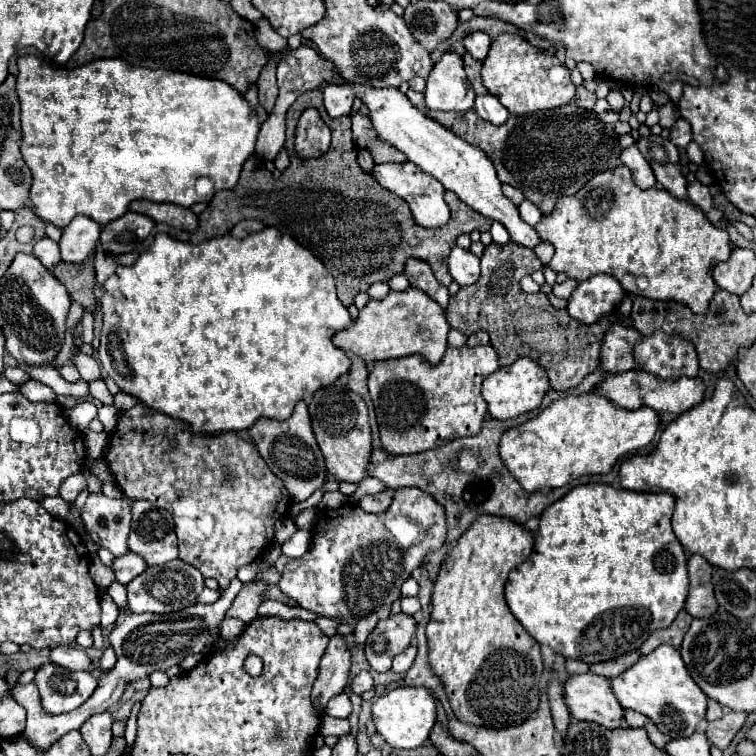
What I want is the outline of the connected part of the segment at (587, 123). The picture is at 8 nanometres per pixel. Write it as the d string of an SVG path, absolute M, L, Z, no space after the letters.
M565 104L559 108L551 108L545 112L533 112L533 114L523 114L523 116L509 116L505 124L495 126L485 122L483 118L477 116L475 110L467 110L467 112L427 112L429 118L437 120L441 126L445 126L447 130L451 130L453 134L459 134L463 140L479 146L495 164L497 176L503 184L511 184L519 190L523 190L525 198L531 200L533 204L537 204L541 208L543 214L549 214L557 202L557 198L561 196L569 196L569 194L577 194L581 190L583 184L587 184L595 174L605 172L605 170L613 170L619 164L619 154L621 154L621 146L617 140L617 134L613 130L611 124L605 124L599 120L599 116L595 112L583 110L579 106Z

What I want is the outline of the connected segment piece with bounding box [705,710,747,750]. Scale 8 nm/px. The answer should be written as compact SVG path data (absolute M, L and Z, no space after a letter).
M727 710L727 714L719 720L713 720L707 724L707 738L713 746L717 746L719 750L725 750L731 740L735 738L735 734L743 728L747 720L747 712L735 712L735 710Z

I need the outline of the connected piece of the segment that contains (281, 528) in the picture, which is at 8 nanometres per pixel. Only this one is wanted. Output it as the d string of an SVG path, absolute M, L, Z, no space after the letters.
M283 519L275 524L274 539L280 545L288 540L297 530L294 522L290 519Z

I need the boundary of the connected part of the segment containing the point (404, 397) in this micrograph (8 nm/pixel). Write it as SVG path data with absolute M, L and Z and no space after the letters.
M491 344L485 346L461 346L449 348L439 364L427 364L427 360L419 354L375 362L369 370L369 392L375 404L381 442L387 452L395 454L419 454L431 448L439 448L453 438L475 436L481 428L481 422L487 414L487 404L481 396L483 380L499 368L499 356Z

